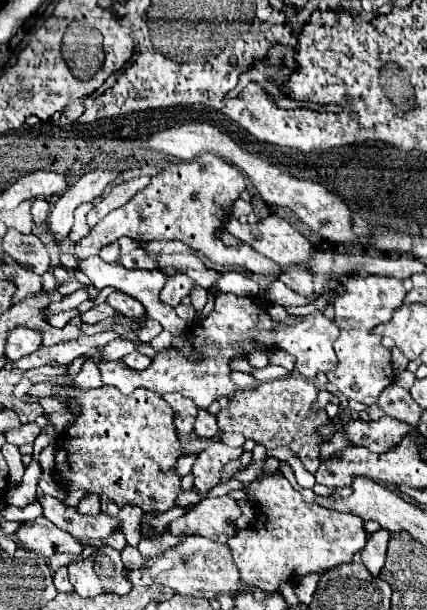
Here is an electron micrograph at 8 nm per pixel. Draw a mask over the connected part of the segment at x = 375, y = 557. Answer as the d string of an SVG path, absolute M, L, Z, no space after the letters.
M380 529L380 531L372 533L372 535L368 535L368 543L362 549L362 553L360 553L362 563L368 567L370 573L374 573L374 577L380 573L380 569L384 565L388 541L390 541L390 531Z

